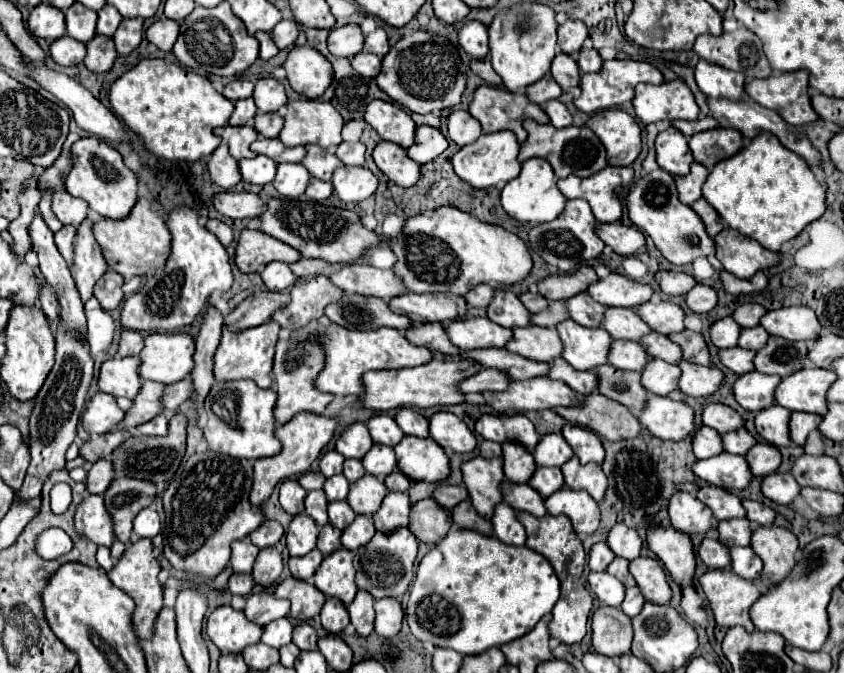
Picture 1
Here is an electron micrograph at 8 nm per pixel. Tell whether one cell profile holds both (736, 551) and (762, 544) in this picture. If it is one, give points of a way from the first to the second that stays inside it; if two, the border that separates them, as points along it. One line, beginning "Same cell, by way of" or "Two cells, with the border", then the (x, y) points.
Two cells, with the border (750, 546), (763, 561), (763, 569), (757, 582)

